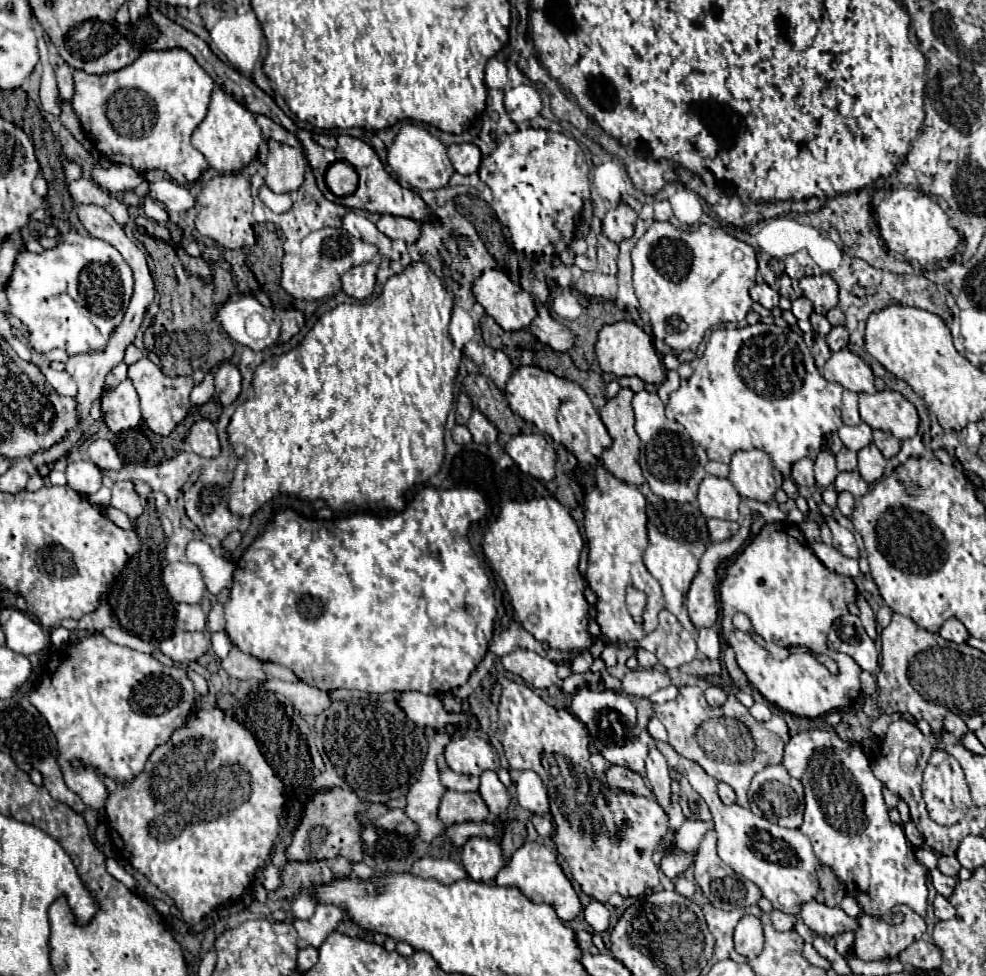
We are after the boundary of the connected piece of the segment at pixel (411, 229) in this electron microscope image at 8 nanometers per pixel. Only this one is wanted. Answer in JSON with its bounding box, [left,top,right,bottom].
[377,214,421,244]

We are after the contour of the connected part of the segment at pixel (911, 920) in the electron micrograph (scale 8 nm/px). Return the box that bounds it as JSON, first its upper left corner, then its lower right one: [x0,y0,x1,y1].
[853,908,925,960]

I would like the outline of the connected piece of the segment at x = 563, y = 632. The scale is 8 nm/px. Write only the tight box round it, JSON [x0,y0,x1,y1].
[483,497,593,656]

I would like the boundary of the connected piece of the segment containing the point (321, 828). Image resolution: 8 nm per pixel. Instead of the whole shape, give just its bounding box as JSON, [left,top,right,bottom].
[285,790,365,862]

